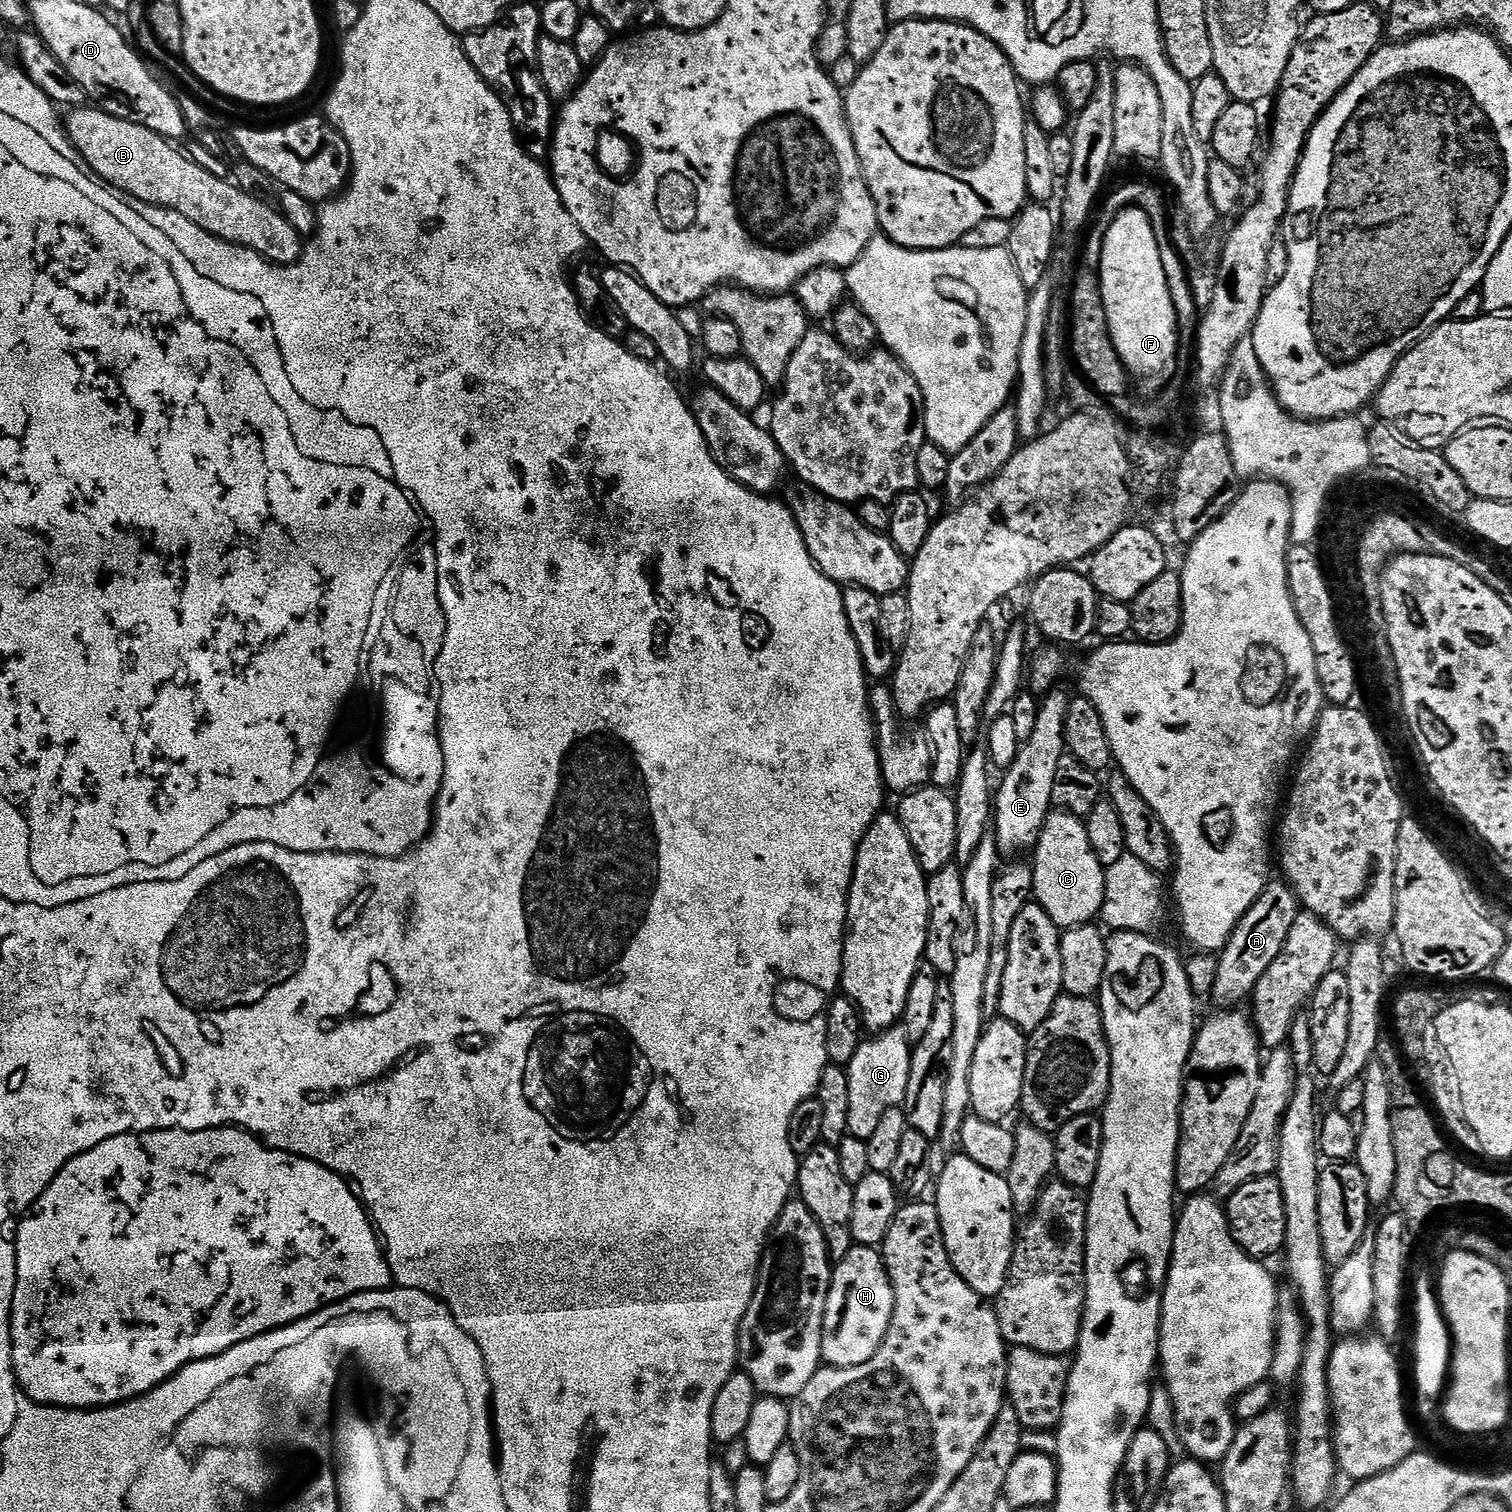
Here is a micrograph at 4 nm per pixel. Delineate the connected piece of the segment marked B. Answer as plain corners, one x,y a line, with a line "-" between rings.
73,107
67,113
69,116
66,116
66,131
85,164
107,187
141,204
169,208
172,212
182,214
182,218
190,218
194,226
202,226
202,230
206,230
211,236
225,240
228,244
237,244
239,248
249,248
251,252
258,253
272,264
295,264
304,253
305,241
298,234
298,230
294,230
294,226
286,222
279,207
244,193
232,180
214,178
214,174
202,170
202,166
189,160
181,149
179,152
176,149
179,147
173,141
166,140
154,130
137,124
135,119
123,120
122,117
111,116
100,108
90,107

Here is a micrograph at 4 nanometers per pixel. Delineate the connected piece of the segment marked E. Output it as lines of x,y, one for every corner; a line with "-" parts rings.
1052,690
1040,700
1038,722
1034,725
1034,735
1023,741
1014,762
1003,773
1004,781
999,781
994,792
994,835
996,844
1005,857
1012,858
1015,852
1035,849
1040,831
1044,829
1054,805
1054,773
1058,762
1066,755
1064,735
1070,696

